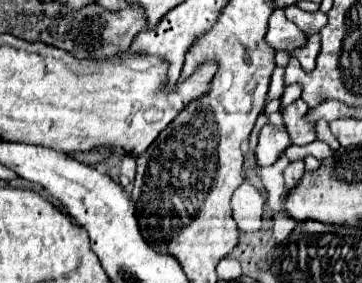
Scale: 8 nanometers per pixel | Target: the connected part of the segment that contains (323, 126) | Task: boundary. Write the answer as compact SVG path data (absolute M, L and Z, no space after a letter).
M318 121L318 123L316 123L316 137L318 137L320 141L326 141L332 149L338 149L338 147L340 147L338 139L332 135L332 131L330 131L330 127L328 127L326 121Z

